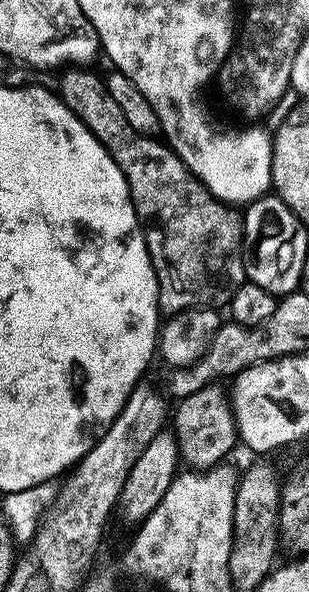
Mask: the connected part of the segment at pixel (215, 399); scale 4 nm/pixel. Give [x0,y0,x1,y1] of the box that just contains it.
[174,383,238,469]

